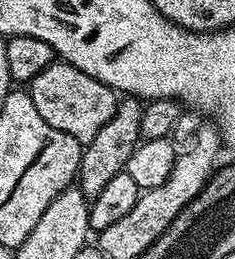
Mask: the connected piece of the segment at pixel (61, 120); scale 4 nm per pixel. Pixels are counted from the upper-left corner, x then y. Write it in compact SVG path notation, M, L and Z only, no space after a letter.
M61 60L37 74L28 84L28 93L32 104L36 104L36 112L44 116L47 124L52 124L52 128L60 132L68 132L68 136L83 144L93 140L100 128L112 119L120 101L119 95L109 86Z

